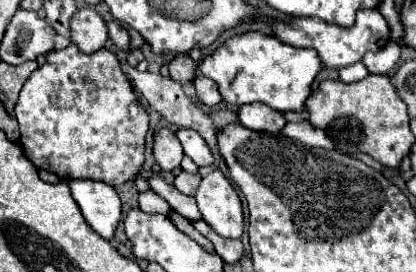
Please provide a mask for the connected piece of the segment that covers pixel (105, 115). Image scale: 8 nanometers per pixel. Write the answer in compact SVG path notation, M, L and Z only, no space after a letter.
M76 44L64 50L52 50L46 62L30 74L20 90L16 104L16 120L20 124L20 144L26 158L40 170L54 172L62 180L88 178L112 186L132 180L144 164L144 136L148 132L148 116L140 106L126 74L120 70L116 54L102 50L92 56L82 56Z

